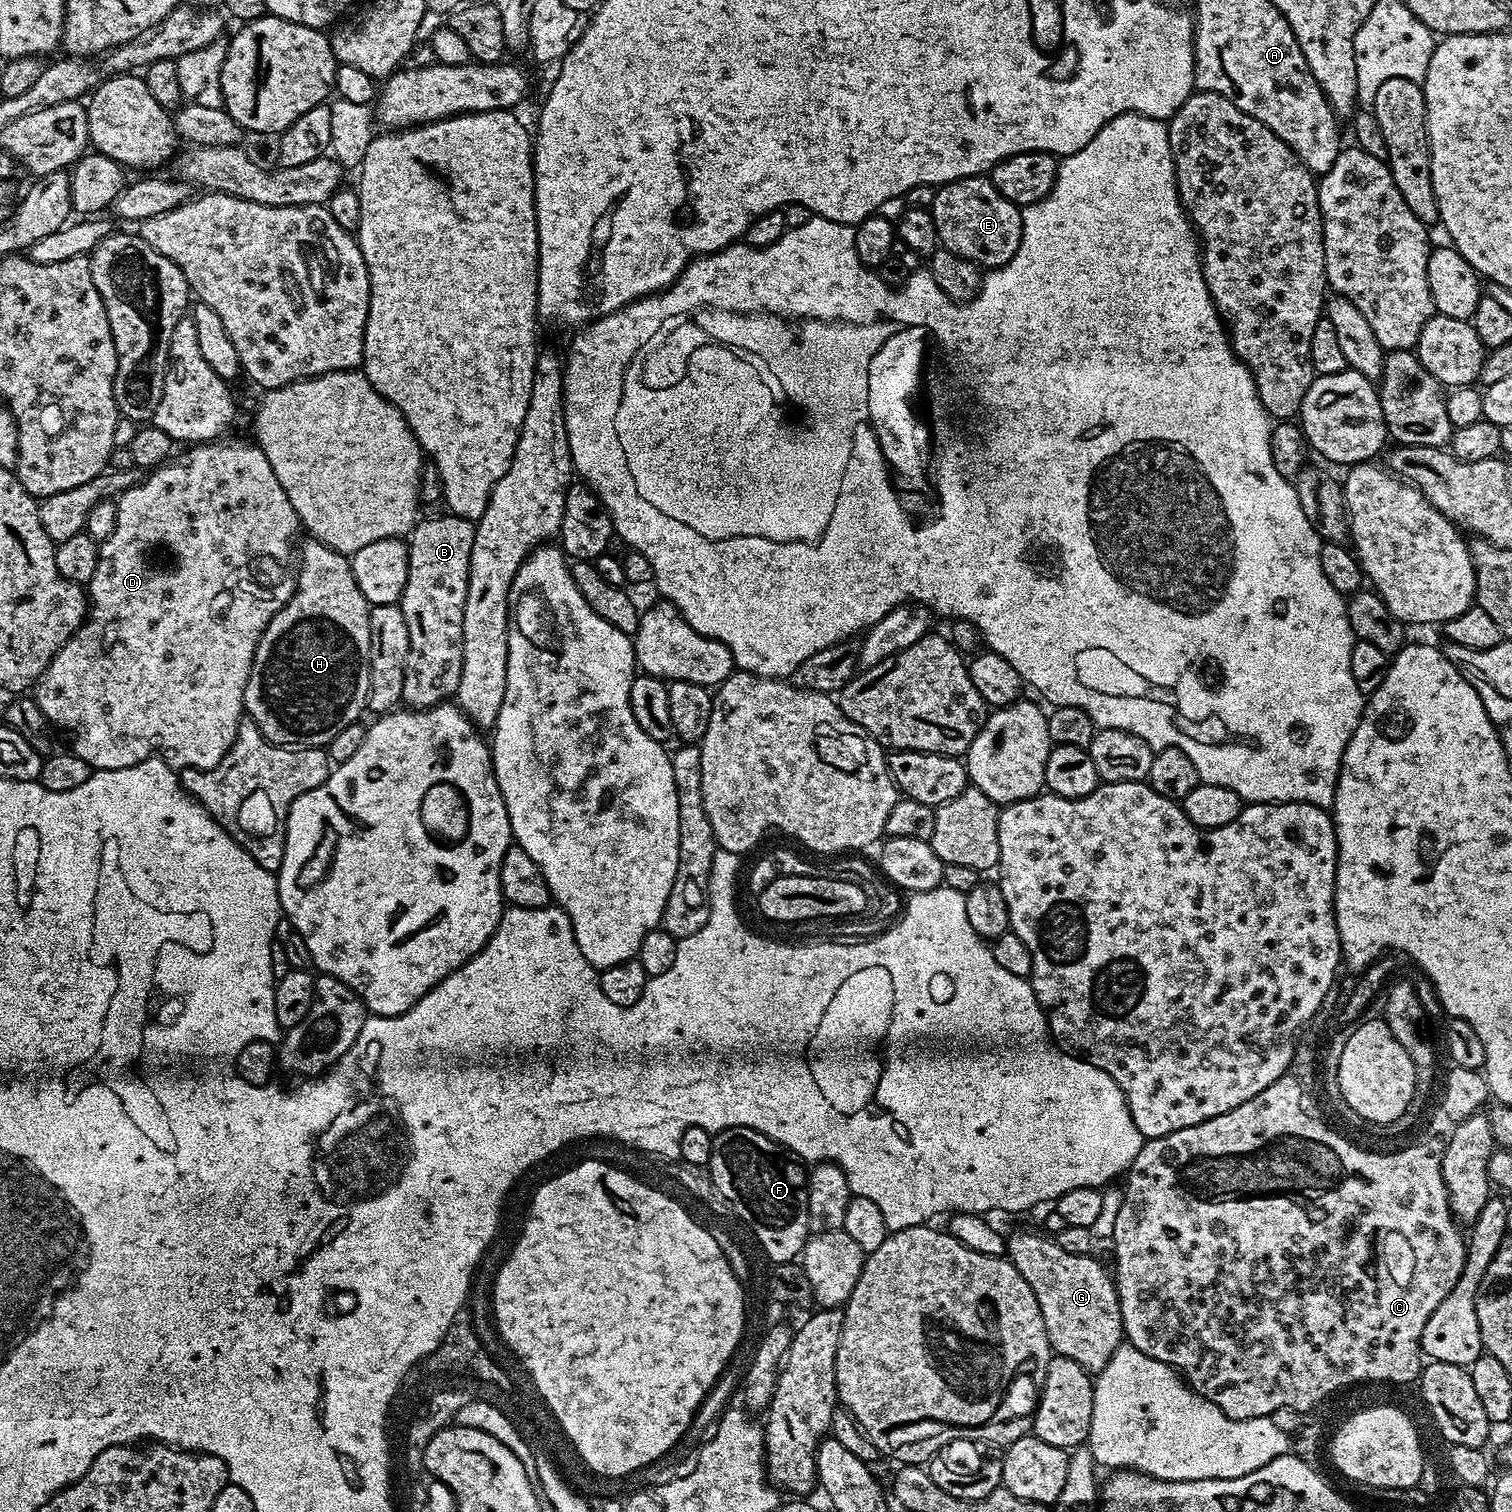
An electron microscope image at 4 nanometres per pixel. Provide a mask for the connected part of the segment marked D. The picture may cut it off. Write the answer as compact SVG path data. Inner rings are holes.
M205 442L195 445L191 449L189 456L173 459L162 468L149 471L146 478L141 479L139 484L135 484L130 490L126 490L115 501L118 510L118 522L114 526L114 534L110 534L110 538L106 538L100 544L100 557L98 558L98 570L94 570L94 578L86 586L86 595L90 601L90 611L83 624L80 625L78 631L72 635L70 640L62 646L60 653L50 662L50 666L43 674L41 674L38 683L34 688L34 699L36 704L42 710L45 721L49 725L53 724L56 728L61 728L68 735L67 747L78 758L82 758L82 762L89 764L94 770L109 772L110 770L122 770L134 766L138 762L142 762L151 756L159 756L169 761L173 769L181 768L202 768L210 769L218 766L218 762L222 762L222 758L230 750L230 746L236 737L236 731L240 725L242 717L245 715L244 710L244 691L246 690L246 682L248 675L252 669L252 659L256 653L258 642L262 638L262 634L266 630L266 626L274 618L274 614L278 610L282 610L282 606L294 594L296 589L296 573L297 565L294 563L294 544L292 548L292 539L296 536L296 531L301 531L302 525L298 514L294 510L294 506L290 506L290 498L286 498L286 492L282 490L282 486L278 483L278 478L274 475L274 470L270 470L270 462L266 458L266 454L255 443L249 444L220 444L224 442Z

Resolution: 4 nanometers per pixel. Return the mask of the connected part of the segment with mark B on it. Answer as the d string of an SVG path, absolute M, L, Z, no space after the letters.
M451 514L443 515L444 516L432 516L429 520L421 519L419 523L413 527L406 540L408 545L408 577L406 578L406 590L400 596L399 605L402 614L406 614L406 630L410 630L410 650L406 654L406 666L404 667L404 677L402 678L402 701L412 710L432 708L435 704L443 704L451 701L458 690L458 682L462 682L462 618L464 617L466 590L468 589L470 550L474 546L476 525L473 521L462 518L461 516L454 516Z

